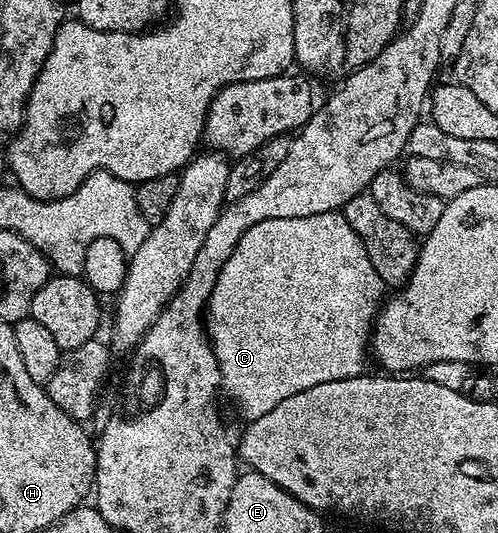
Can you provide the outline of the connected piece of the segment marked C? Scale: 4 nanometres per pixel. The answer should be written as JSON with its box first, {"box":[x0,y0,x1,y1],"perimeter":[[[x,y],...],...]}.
{"box":[207,210,386,420],"perimeter":[[[332,210],[315,216],[263,220],[247,228],[235,244],[235,252],[223,264],[207,307],[209,341],[217,357],[224,393],[233,397],[245,420],[252,420],[267,416],[275,404],[283,404],[295,392],[366,373],[365,354],[367,358],[373,320],[386,294],[384,280],[375,272],[363,240],[355,236],[355,228],[347,224],[344,213]]]}

